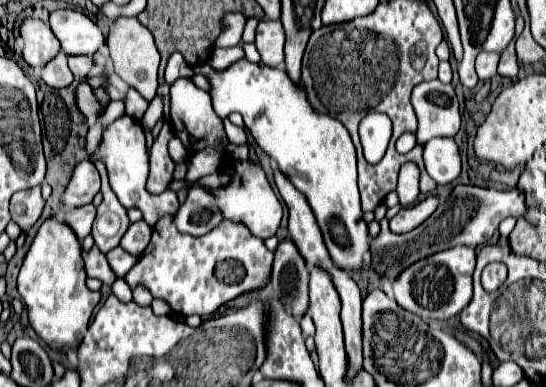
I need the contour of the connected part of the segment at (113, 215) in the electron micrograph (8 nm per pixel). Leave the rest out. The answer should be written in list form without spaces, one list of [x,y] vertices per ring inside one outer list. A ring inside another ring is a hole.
[[[97,160],[95,166],[101,177],[100,192],[104,195],[104,199],[98,207],[98,215],[96,215],[96,221],[92,225],[92,237],[94,237],[96,247],[102,253],[108,253],[114,247],[118,247],[118,243],[120,243],[122,235],[126,233],[130,221],[128,221],[128,215],[126,215],[126,209],[120,205],[120,201],[116,199],[116,195],[110,189],[104,163]]]

